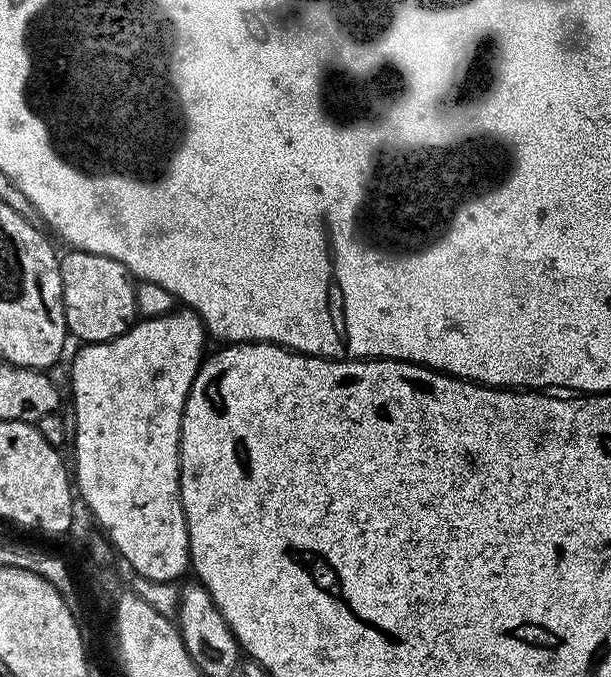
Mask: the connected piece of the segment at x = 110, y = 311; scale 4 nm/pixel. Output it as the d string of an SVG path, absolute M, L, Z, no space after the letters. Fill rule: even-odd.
M68 250L60 256L62 302L69 333L80 342L101 344L121 336L137 319L136 290L128 268L109 256Z

